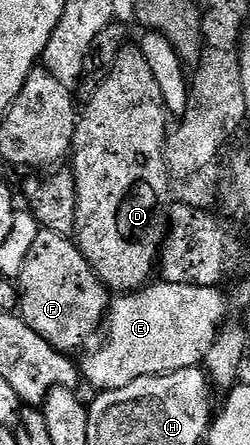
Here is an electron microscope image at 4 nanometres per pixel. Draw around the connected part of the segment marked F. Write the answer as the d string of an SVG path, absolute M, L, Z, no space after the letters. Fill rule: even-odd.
M41 229L38 237L34 237L34 245L30 245L30 253L26 253L26 261L22 265L18 276L18 290L20 292L20 306L18 314L38 337L46 340L50 346L57 347L65 353L73 353L79 347L87 348L96 330L101 330L110 306L110 291L104 286L98 276L92 272L92 266L86 261L79 247L67 235L60 235L56 231Z

